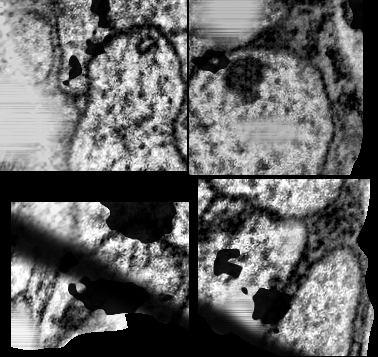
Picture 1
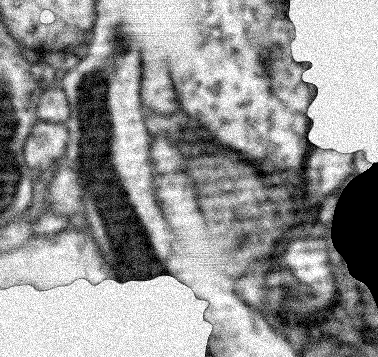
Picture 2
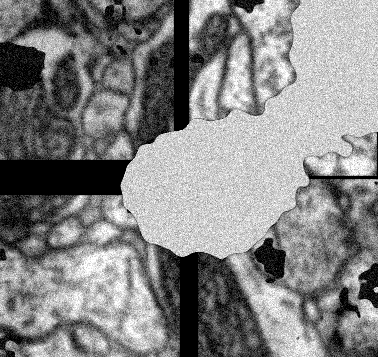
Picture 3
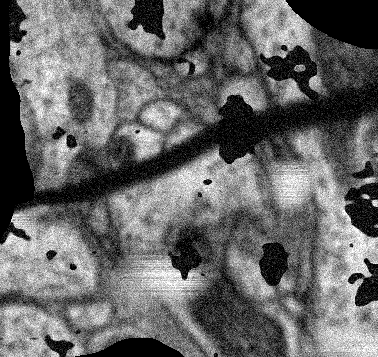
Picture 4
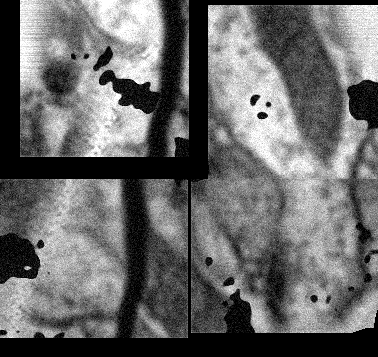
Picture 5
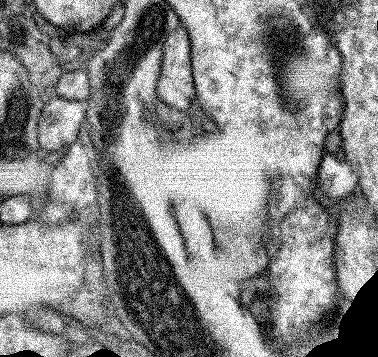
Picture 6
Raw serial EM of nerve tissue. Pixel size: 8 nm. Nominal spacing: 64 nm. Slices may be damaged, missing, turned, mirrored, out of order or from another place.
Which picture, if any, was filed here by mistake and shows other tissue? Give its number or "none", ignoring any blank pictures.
1

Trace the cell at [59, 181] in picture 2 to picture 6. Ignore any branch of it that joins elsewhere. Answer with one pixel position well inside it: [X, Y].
[74, 182]

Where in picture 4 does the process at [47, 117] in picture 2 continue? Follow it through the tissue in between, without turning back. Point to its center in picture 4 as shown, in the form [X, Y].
[161, 116]

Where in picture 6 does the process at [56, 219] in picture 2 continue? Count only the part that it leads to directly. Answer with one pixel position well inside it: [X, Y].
[54, 213]

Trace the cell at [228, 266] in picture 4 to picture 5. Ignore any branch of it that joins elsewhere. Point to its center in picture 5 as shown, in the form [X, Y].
[214, 249]

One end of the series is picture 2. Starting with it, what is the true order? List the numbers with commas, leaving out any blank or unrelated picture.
2, 3, 6, 5, 4

